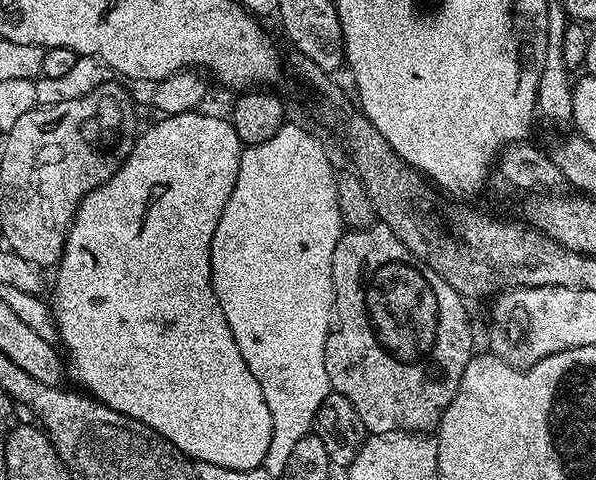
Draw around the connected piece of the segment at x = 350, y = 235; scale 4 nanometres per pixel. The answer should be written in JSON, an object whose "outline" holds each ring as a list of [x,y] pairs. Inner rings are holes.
{"outline":[[[380,223],[371,225],[368,229],[352,229],[344,232],[343,236],[339,238],[337,251],[333,251],[333,283],[335,284],[335,316],[333,328],[327,334],[325,343],[325,371],[332,390],[345,395],[349,399],[349,403],[353,403],[353,407],[357,407],[357,415],[361,415],[361,423],[367,428],[368,434],[430,434],[438,426],[449,403],[453,403],[453,395],[457,395],[461,375],[465,375],[465,367],[469,367],[471,358],[476,352],[475,337],[471,334],[471,317],[467,314],[468,302],[433,267],[411,253],[409,247],[405,247],[405,243],[401,239],[397,239],[389,227]]]}

